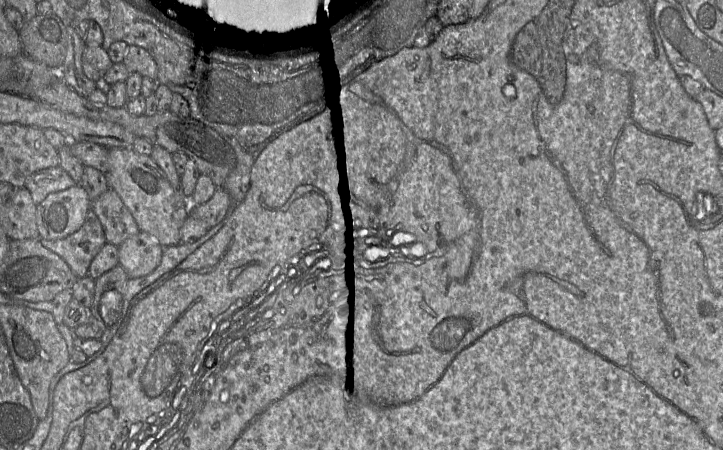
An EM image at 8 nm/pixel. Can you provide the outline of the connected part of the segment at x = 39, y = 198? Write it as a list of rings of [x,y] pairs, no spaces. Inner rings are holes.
[[[60,166],[39,170],[29,176],[25,188],[31,193],[36,205],[40,204],[50,193],[74,187],[77,183]]]

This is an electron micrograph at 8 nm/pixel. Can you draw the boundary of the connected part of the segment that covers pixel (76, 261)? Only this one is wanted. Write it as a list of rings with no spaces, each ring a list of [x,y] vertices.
[[[92,210],[76,232],[62,239],[42,240],[43,246],[59,255],[78,279],[88,276],[91,262],[106,243],[100,220]]]

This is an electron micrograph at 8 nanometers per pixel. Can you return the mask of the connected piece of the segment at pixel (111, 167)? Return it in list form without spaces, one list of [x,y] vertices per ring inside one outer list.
[[[111,148],[108,152],[108,172],[105,175],[109,187],[120,196],[140,231],[155,237],[163,247],[181,243],[180,230],[189,216],[191,201],[171,186],[150,156],[138,154],[132,148]]]

